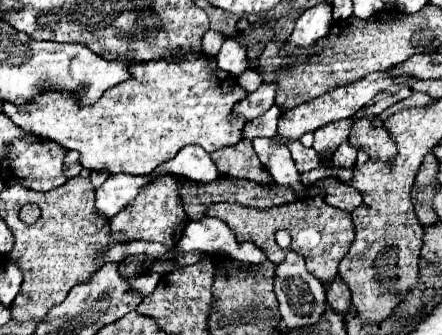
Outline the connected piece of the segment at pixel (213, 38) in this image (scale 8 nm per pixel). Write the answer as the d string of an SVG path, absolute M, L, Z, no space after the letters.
M209 29L202 38L202 51L208 56L216 56L227 37Z

